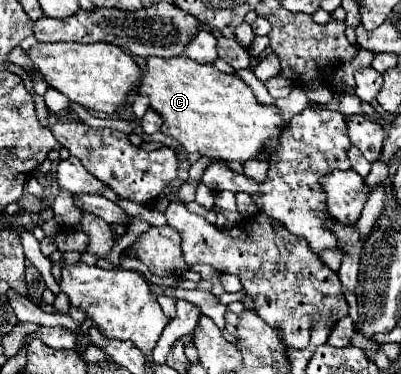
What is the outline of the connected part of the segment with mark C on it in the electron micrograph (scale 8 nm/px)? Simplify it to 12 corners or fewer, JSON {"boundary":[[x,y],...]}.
{"boundary":[[148,58],[140,94],[188,154],[276,156],[286,126],[234,74]]}

